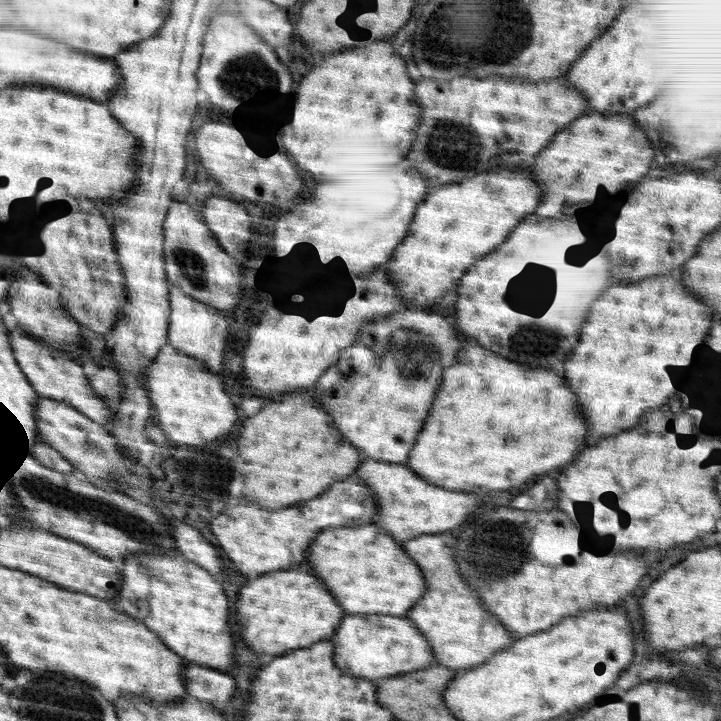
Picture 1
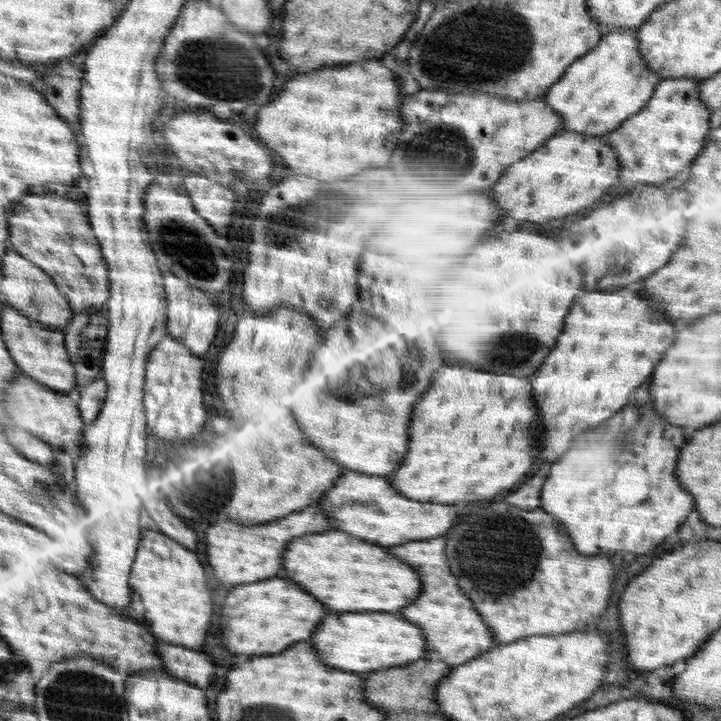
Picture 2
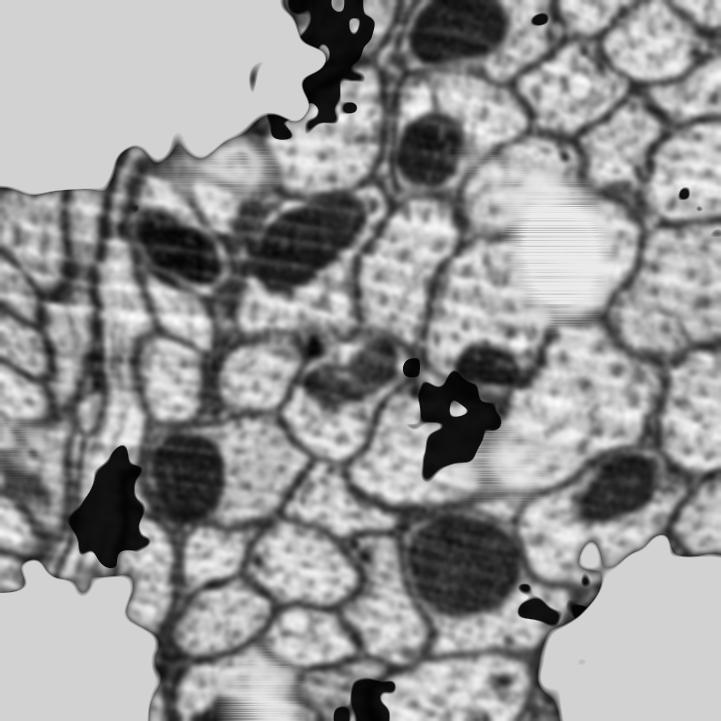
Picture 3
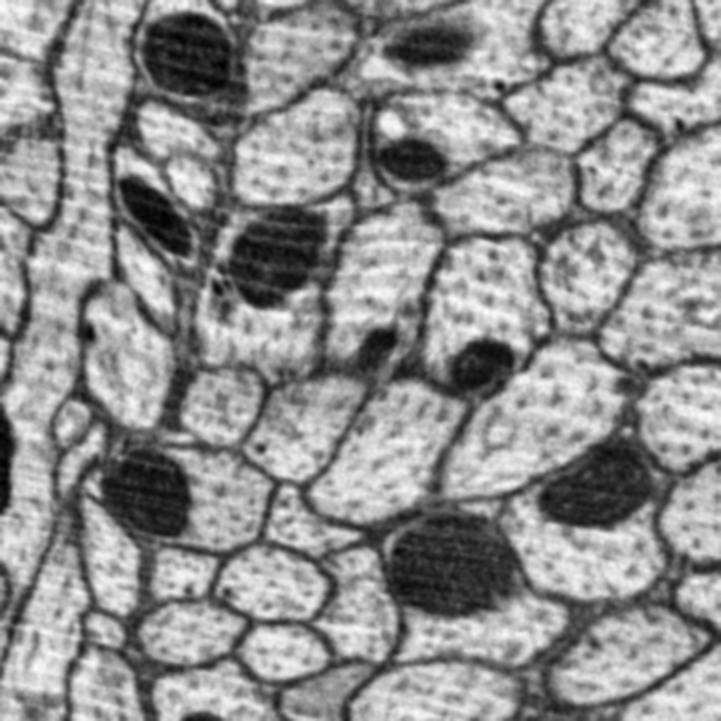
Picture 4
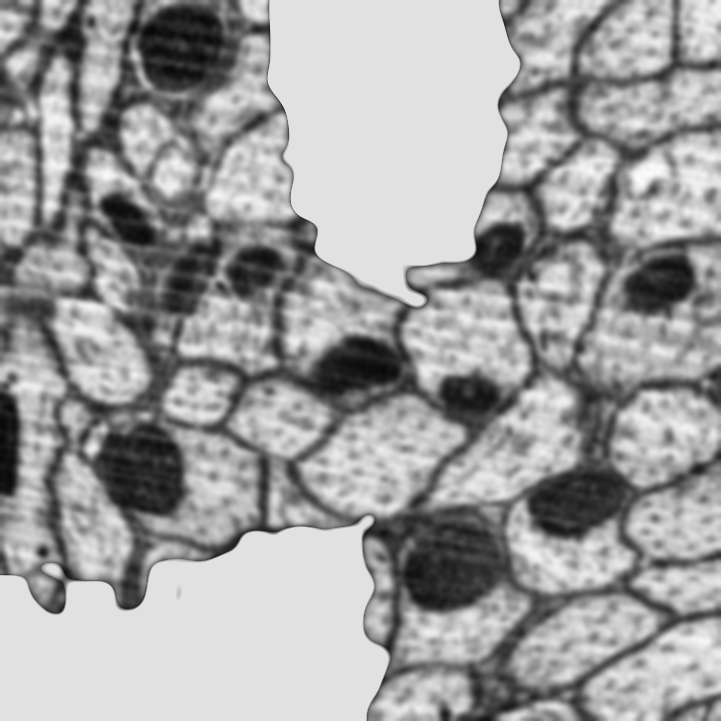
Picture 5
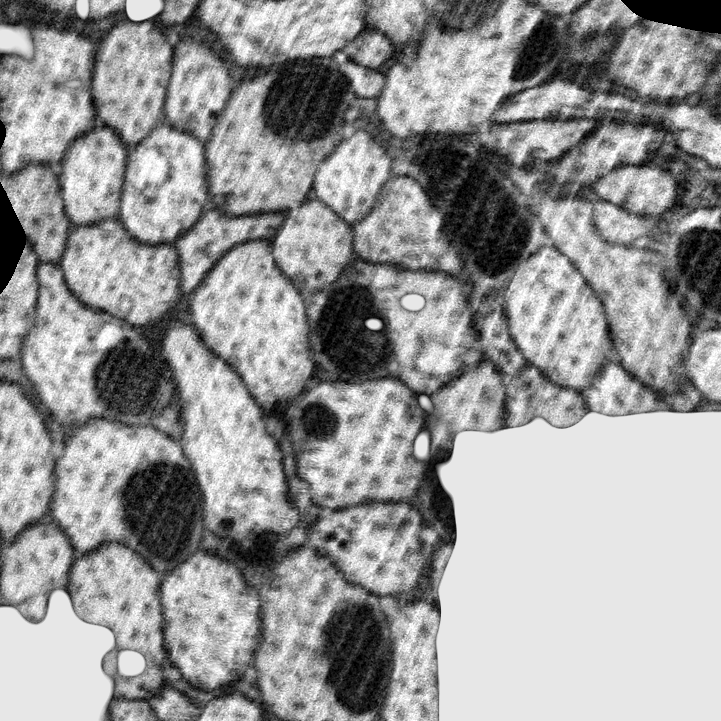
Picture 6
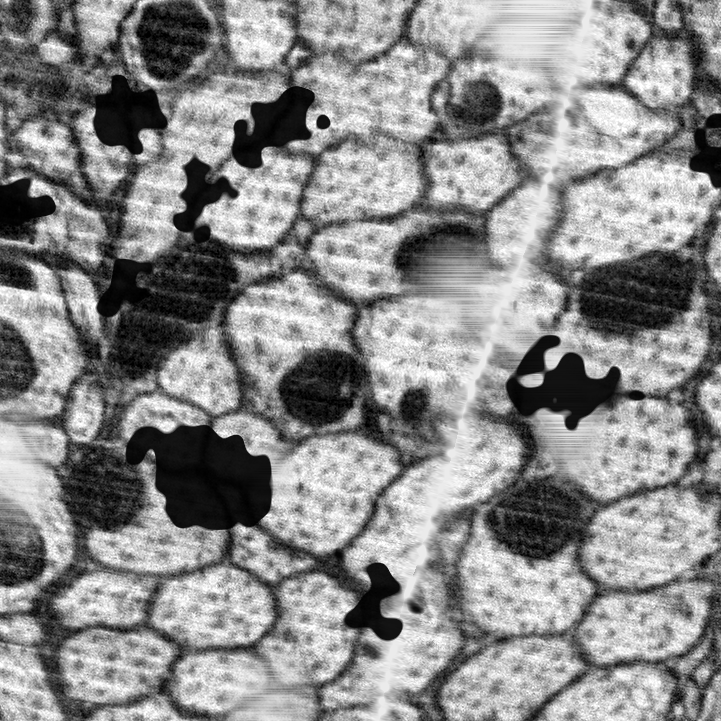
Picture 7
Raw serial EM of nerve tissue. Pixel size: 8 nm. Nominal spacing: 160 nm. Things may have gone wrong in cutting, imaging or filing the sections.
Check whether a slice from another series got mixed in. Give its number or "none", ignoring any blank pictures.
none

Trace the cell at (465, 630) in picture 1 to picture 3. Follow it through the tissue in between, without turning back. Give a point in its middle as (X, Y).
(385, 618)

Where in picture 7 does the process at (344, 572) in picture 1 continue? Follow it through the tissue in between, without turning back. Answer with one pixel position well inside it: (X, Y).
(225, 606)

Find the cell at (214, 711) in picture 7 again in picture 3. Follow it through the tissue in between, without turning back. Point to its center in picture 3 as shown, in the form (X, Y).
(301, 637)

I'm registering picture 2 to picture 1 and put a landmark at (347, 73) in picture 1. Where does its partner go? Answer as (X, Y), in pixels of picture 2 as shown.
(352, 73)

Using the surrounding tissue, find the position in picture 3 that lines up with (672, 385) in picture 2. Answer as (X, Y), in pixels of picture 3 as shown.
(696, 416)

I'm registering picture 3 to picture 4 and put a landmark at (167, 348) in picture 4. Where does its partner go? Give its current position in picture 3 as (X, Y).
(180, 349)

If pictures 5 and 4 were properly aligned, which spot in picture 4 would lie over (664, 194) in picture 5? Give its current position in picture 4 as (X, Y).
(665, 208)

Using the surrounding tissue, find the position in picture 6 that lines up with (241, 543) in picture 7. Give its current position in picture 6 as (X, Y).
(219, 203)

